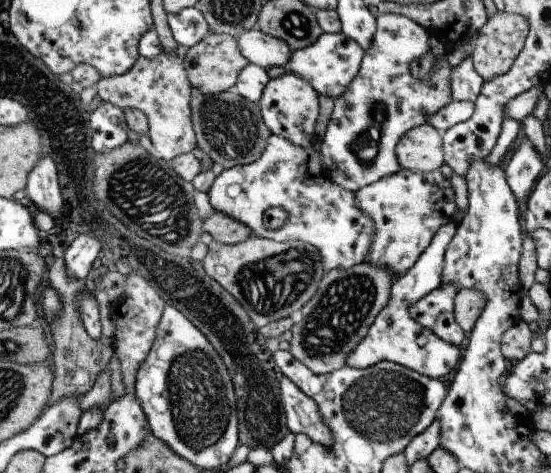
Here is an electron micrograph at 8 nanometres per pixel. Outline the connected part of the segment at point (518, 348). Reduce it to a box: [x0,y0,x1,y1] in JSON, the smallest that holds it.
[501,318,534,361]

